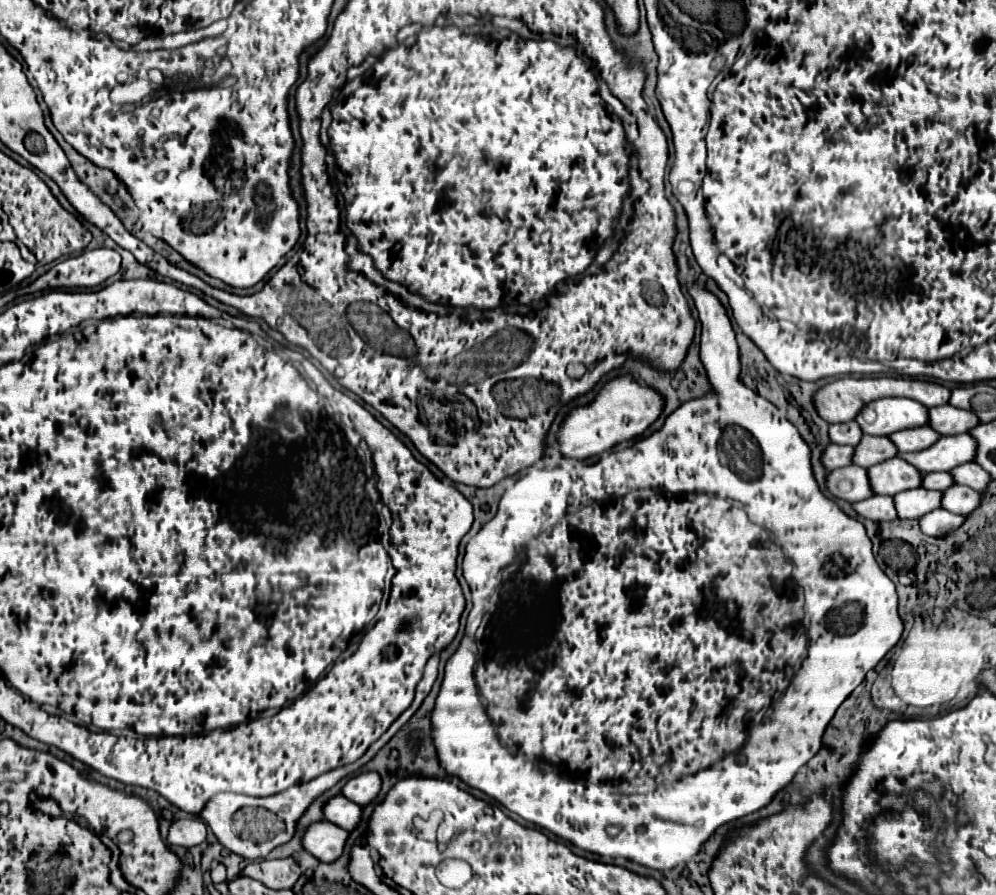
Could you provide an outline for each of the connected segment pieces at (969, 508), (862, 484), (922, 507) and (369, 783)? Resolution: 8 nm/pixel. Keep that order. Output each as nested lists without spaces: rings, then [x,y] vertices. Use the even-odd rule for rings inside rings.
[[[952,485],[942,491],[942,509],[956,513],[956,515],[970,515],[980,501],[980,493],[964,487],[964,485]]]
[[[846,465],[842,469],[830,471],[826,475],[826,487],[834,497],[844,499],[848,503],[856,503],[862,501],[864,497],[872,497],[866,469],[858,465]]]
[[[922,487],[896,493],[892,499],[900,519],[918,519],[940,507],[940,491],[928,491]]]
[[[366,771],[366,773],[360,773],[354,779],[350,779],[342,787],[342,795],[346,795],[350,801],[354,801],[358,805],[366,805],[378,795],[380,785],[382,785],[380,775],[374,771]]]

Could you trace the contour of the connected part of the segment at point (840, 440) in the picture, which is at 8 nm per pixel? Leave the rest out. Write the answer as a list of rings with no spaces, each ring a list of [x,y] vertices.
[[[848,421],[848,423],[838,423],[838,425],[830,425],[828,429],[828,437],[832,443],[838,445],[858,445],[862,431],[858,429],[856,421]]]

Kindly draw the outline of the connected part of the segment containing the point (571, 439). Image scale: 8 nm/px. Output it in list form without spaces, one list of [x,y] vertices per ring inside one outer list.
[[[630,375],[618,377],[606,383],[590,405],[572,409],[570,415],[562,421],[558,431],[560,451],[568,459],[586,459],[590,455],[598,455],[618,443],[642,435],[658,419],[662,407],[664,401],[658,391],[646,387],[642,381],[636,381]]]

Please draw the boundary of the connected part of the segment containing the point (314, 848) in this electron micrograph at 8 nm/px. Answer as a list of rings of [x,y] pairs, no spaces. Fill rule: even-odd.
[[[316,821],[306,829],[302,837],[302,847],[316,859],[330,863],[342,855],[346,839],[348,831],[340,829],[338,825],[332,825],[330,821]]]

